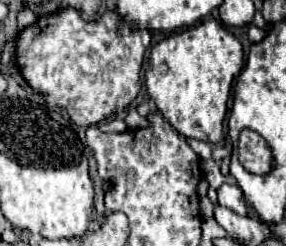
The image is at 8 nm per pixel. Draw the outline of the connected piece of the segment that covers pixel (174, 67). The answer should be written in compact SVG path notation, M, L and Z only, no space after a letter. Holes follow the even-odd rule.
M208 18L182 32L170 34L152 46L150 68L146 70L146 90L160 114L178 134L218 144L222 140L222 122L228 110L230 88L242 66L244 52L238 38L218 20ZM160 66L166 66L166 70L160 70Z

